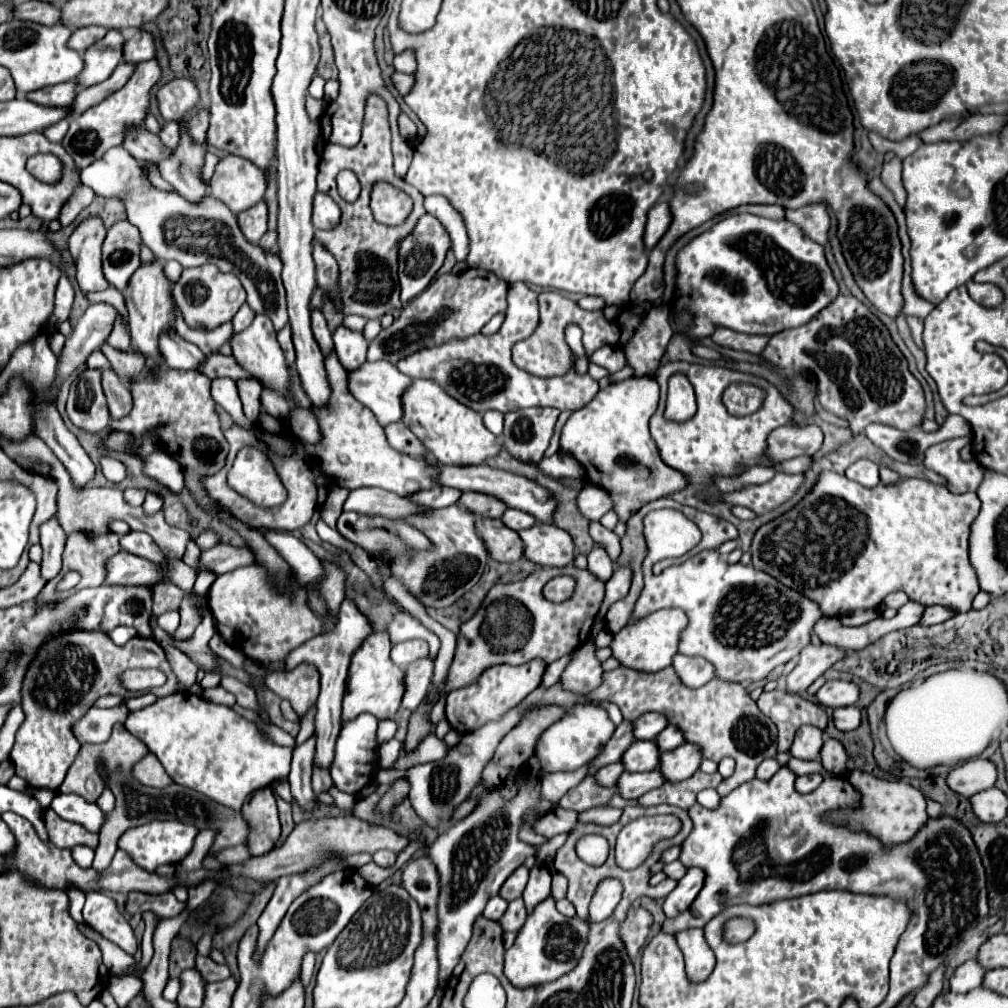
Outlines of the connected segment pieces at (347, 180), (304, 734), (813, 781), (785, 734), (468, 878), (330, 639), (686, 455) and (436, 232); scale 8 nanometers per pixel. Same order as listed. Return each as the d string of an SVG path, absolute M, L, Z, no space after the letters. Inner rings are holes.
M342 170L336 178L337 190L346 201L357 199L361 190L360 183L356 175L350 170Z
M314 709L304 717L304 723L302 723L302 729L300 729L300 733L296 735L296 747L298 745L302 745L308 737L312 737L314 735Z
M804 775L804 777L798 777L796 779L796 791L798 793L810 793L814 791L818 785L822 783L822 775Z
M774 689L772 693L762 693L758 707L768 715L778 727L778 753L788 751L794 739L794 733L802 725L814 725L826 729L826 713L820 705L802 699L800 695L790 695L784 689Z
M524 775L508 777L508 781L518 779L522 783L518 795L510 801L500 799L500 795L492 793L472 815L464 817L452 831L444 831L430 845L428 855L436 863L440 871L440 927L438 927L438 961L440 961L440 987L446 987L452 971L466 949L474 921L482 915L490 897L498 895L502 883L510 877L510 873L522 865L526 857L534 857L534 849L528 843L518 839L518 829L522 823L522 815L528 809L544 815L552 811L556 805L548 801L540 801L540 781L528 781Z
M344 599L340 607L340 623L332 635L318 635L304 645L296 647L286 659L284 669L296 667L300 661L314 663L316 669L322 675L322 689L316 703L316 763L324 763L324 767L330 767L332 763L332 747L336 741L336 735L340 731L340 715L342 715L342 697L346 689L346 677L348 677L348 663L352 657L352 651L360 647L360 643L370 635L370 623L366 617L356 609L356 605L350 599Z
M676 361L660 367L654 375L654 379L660 385L660 403L658 411L650 419L650 433L652 439L656 441L660 455L664 463L670 467L684 471L690 477L690 483L698 485L712 485L712 475L724 475L724 477L734 477L744 473L752 465L774 465L764 457L766 449L766 437L772 429L786 425L792 419L794 407L782 397L782 393L768 383L766 379L760 379L750 373L740 373L740 371L730 371L730 369L720 369L720 367L706 367L706 365L694 365L686 361ZM674 373L682 373L688 377L692 387L696 389L696 401L698 401L698 411L696 415L686 421L686 423L672 423L664 419L664 401L666 401L666 389L668 389L668 379ZM732 383L752 383L764 389L766 397L762 407L746 417L732 417L728 415L726 407L722 405L722 393L728 385Z
M422 215L414 227L414 231L404 237L398 245L398 281L400 281L400 299L402 303L410 301L412 297L420 295L436 271L444 263L444 255L448 251L448 235L444 235L444 227L440 227L440 221L432 215Z

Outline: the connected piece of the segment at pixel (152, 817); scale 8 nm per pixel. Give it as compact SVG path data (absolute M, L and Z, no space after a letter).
M116 723L110 739L102 745L92 745L92 751L88 751L84 755L84 769L92 769L92 781L96 781L96 785L100 785L102 789L108 785L116 797L116 809L112 813L108 813L108 821L104 823L104 827L100 831L100 843L96 847L96 857L94 857L94 865L92 865L92 867L96 867L96 871L104 871L110 867L112 857L116 853L116 841L126 829L138 827L138 825L144 825L150 821L170 819L170 821L190 823L198 829L218 829L220 827L220 843L222 843L220 849L246 843L248 829L244 825L240 811L232 811L232 809L208 799L206 795L196 793L194 789L186 789L182 785L178 785L178 787L174 785L174 789L152 789L152 787L144 787L140 781L136 781L132 775L132 767L146 753L148 753L148 749L144 747L144 743L140 743L134 735L130 735L122 723Z

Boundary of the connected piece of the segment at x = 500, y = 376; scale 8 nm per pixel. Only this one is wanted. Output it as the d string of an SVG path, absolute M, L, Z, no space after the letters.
M518 281L512 283L512 301L508 301L508 313L500 331L492 335L478 333L464 339L450 339L438 347L416 351L412 357L402 359L396 367L412 379L436 381L450 397L478 413L488 409L508 413L522 407L556 407L560 411L578 411L596 397L598 385L590 375L576 373L576 355L572 355L572 369L560 377L536 377L524 373L512 361L514 343L528 339L536 331L538 323L538 293Z

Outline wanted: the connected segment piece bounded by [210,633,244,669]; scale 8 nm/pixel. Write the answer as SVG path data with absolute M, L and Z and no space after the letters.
M218 633L210 639L210 647L212 647L212 651L214 651L216 655L220 655L220 657L226 659L226 661L230 661L234 667L242 669L242 665L244 665L244 655L240 655L240 651L236 651L234 647L230 647Z

